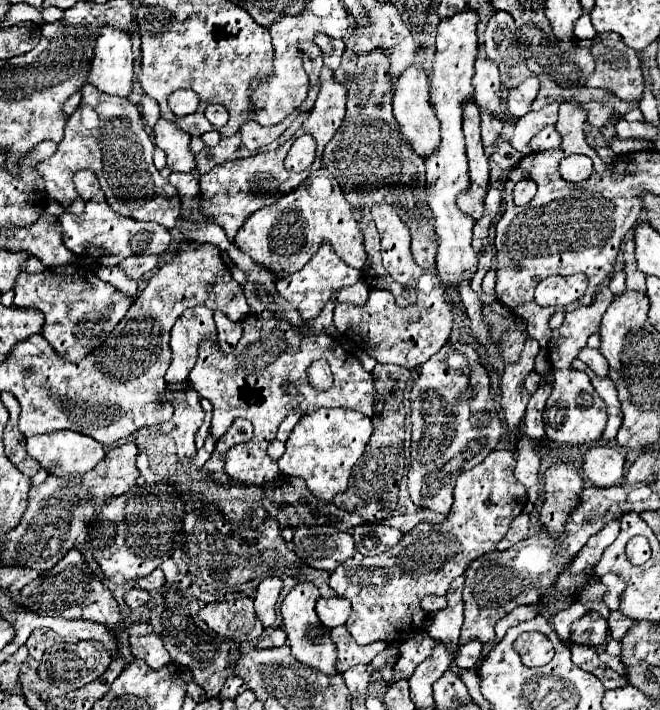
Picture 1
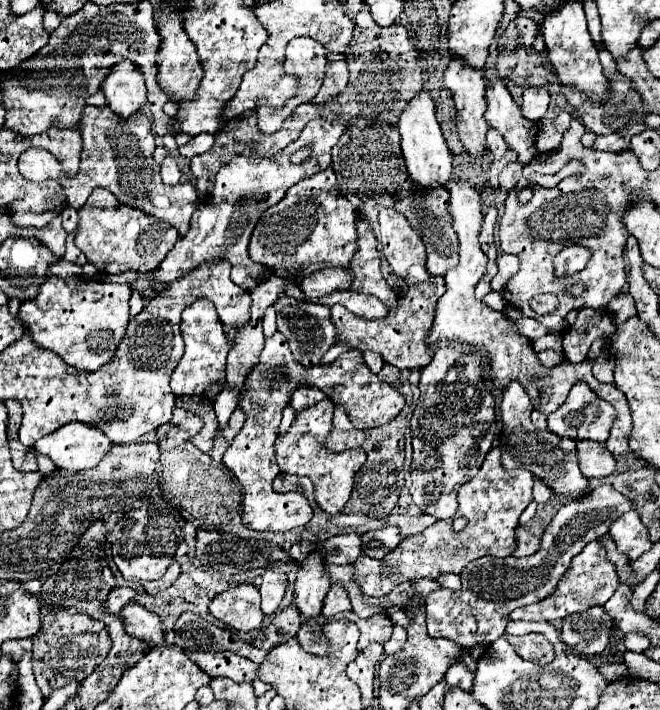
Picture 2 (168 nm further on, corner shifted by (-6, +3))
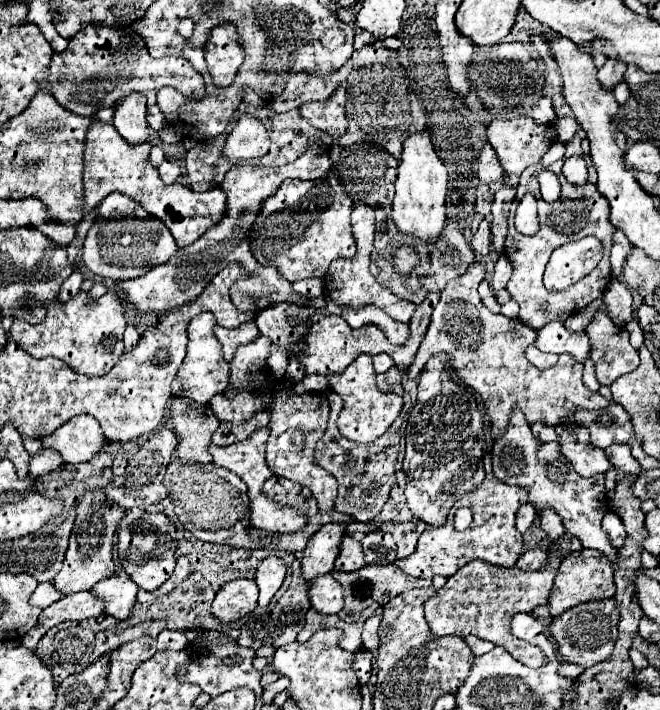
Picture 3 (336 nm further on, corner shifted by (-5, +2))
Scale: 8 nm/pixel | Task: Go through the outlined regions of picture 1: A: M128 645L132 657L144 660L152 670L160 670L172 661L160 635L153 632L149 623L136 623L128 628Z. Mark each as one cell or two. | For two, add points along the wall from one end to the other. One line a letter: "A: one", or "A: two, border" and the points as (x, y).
A: one

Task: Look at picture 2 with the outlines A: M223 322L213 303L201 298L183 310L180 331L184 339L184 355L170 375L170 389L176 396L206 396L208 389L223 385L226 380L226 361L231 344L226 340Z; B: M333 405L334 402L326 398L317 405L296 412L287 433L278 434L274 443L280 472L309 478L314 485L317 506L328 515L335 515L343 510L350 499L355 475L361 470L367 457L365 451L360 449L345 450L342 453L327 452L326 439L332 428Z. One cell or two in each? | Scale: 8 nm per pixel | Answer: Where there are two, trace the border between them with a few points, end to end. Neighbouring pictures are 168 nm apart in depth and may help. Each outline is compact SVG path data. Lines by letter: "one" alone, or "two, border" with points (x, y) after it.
A: one
B: one

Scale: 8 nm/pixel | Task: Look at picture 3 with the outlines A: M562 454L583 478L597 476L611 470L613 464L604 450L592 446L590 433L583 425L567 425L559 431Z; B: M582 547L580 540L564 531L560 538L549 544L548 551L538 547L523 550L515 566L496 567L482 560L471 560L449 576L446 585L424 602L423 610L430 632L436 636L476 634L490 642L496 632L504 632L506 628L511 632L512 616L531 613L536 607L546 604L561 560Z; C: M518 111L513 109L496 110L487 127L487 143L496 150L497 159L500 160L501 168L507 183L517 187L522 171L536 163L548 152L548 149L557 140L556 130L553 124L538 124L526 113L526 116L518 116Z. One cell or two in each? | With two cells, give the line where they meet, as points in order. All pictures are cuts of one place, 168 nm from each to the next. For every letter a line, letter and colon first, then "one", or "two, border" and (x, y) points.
A: one
B: two, border (548, 551), (545, 562), (534, 570), (524, 570), (515, 566)
C: one

